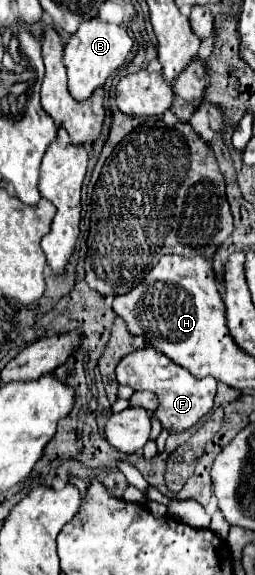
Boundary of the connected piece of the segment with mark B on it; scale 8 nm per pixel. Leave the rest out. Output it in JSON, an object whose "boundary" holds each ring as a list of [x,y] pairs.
{"boundary":[[[99,18],[85,20],[79,26],[79,30],[69,38],[65,46],[65,54],[63,54],[63,62],[69,76],[69,94],[77,102],[85,102],[87,98],[91,98],[93,92],[103,88],[107,78],[125,64],[131,52],[131,46],[133,42],[127,36],[127,30],[123,26],[103,24]]]}

